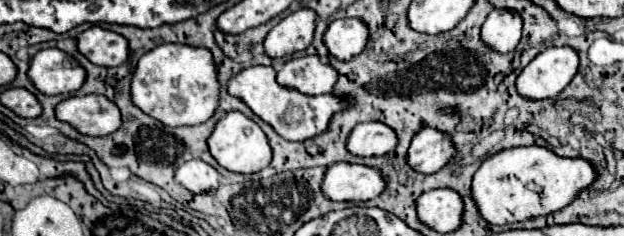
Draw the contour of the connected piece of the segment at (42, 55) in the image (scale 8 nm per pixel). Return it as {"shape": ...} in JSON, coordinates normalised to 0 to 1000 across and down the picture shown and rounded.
{"shape":[[[69,208],[50,250],[46,335],[72,403],[98,403],[123,386],[136,335],[139,301],[98,208]]]}

